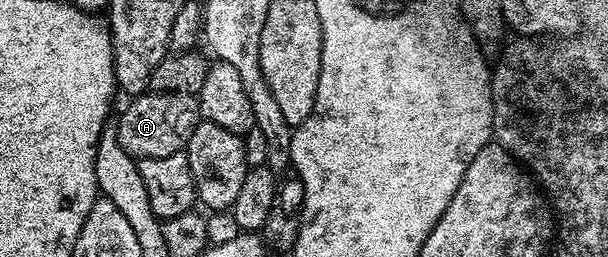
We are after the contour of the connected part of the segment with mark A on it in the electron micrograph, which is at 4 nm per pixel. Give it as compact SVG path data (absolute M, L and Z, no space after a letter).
M143 93L132 98L131 103L119 115L119 124L113 127L116 140L132 159L156 159L169 157L174 151L183 151L187 136L191 134L197 115L186 103L182 94Z

